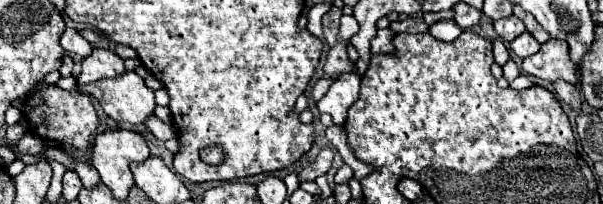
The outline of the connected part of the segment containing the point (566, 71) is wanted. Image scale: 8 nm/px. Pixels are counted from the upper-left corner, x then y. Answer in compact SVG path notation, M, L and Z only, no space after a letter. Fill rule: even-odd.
M550 39L550 43L544 43L538 53L524 59L522 71L546 81L562 79L572 85L578 83L578 67L570 61L568 43L560 39Z

